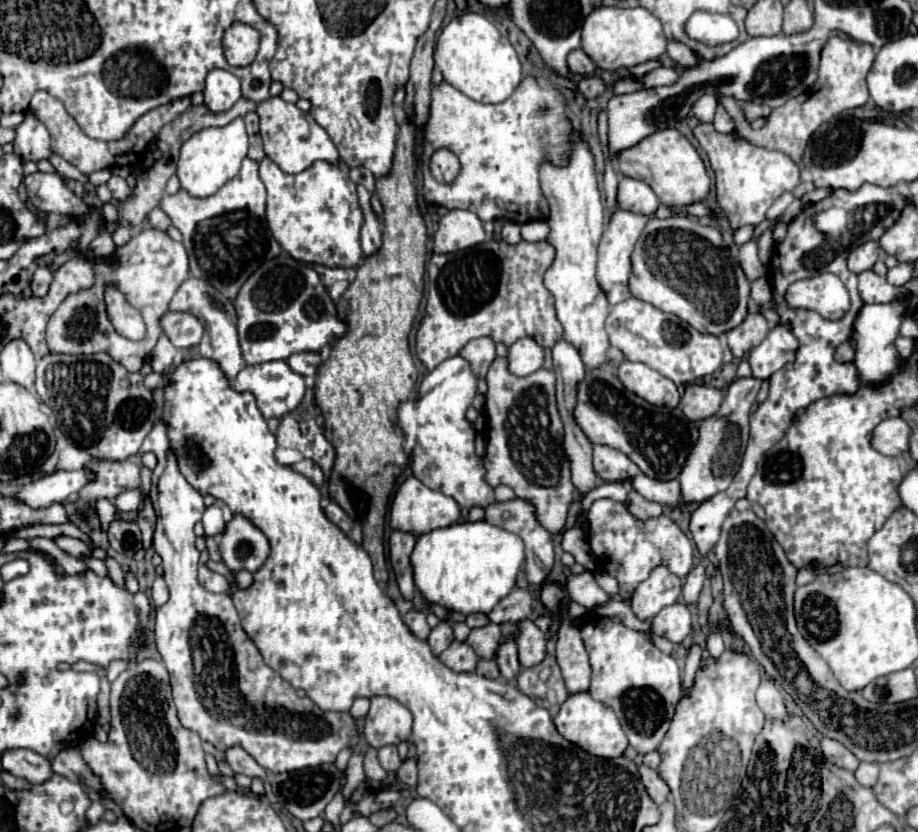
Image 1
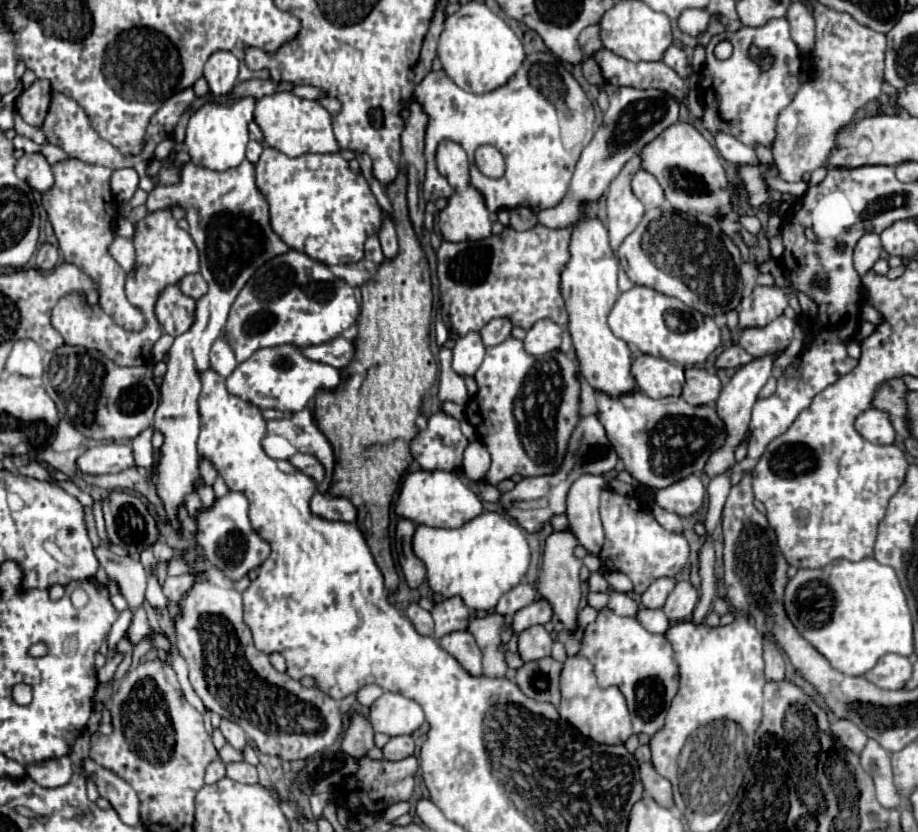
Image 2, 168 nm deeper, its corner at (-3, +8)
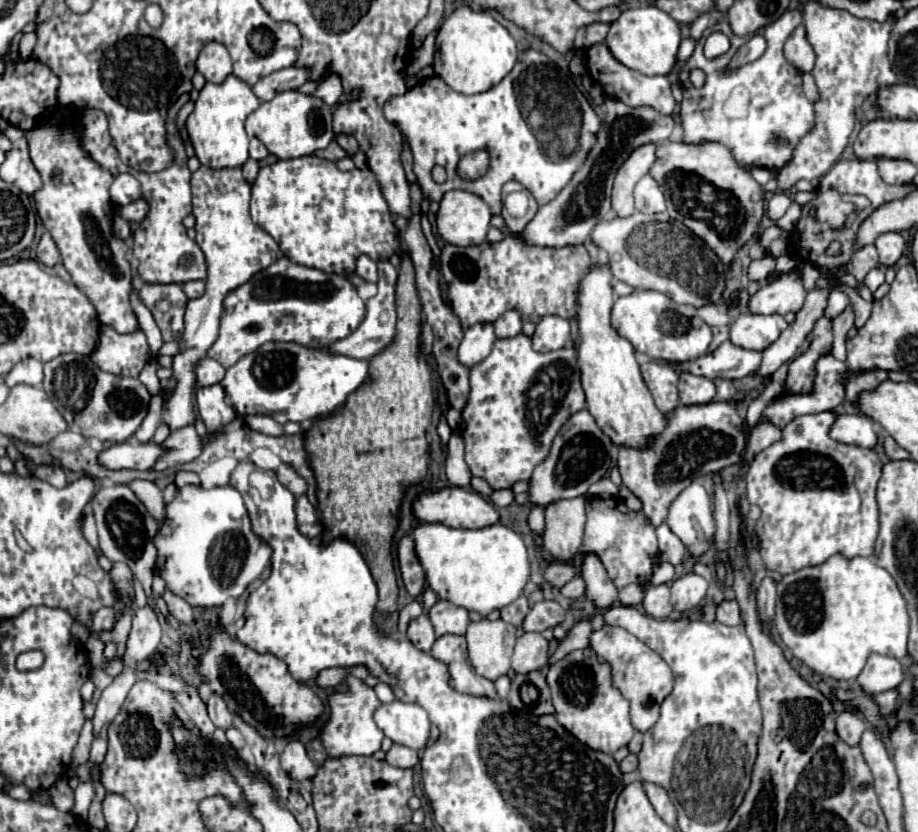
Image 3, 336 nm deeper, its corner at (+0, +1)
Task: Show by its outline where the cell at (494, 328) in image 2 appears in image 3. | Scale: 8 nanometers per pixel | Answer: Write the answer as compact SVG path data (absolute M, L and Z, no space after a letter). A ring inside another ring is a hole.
M506 311L502 317L498 317L494 321L494 333L496 339L510 339L516 337L522 329L522 317L518 315L518 311Z

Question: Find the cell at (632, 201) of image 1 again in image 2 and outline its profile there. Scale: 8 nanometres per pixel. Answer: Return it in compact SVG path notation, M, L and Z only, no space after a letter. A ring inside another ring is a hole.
M639 170L633 176L633 192L645 204L645 208L655 208L655 206L661 206L665 202L663 188L655 180L655 176L651 176L645 170Z

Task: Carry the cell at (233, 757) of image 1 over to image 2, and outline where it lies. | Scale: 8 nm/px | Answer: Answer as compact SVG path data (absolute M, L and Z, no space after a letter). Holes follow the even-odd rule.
M221 718L221 724L219 724L219 728L221 728L223 736L227 738L227 742L229 742L229 744L231 744L235 750L243 752L245 744L247 744L247 736L245 736L245 732L241 730L241 726L239 726L239 724L233 724L231 720L225 720L225 718Z

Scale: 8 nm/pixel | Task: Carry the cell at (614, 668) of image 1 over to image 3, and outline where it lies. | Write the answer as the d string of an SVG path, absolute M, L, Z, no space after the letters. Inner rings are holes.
M602 625L600 629L592 631L590 649L594 649L600 663L610 665L612 685L616 689L620 689L620 693L630 701L632 725L638 731L646 733L658 721L662 701L672 693L674 677L672 677L670 667L666 665L666 661L654 649L650 649L646 643L642 643L638 637L634 637L632 633L628 633L622 627Z

